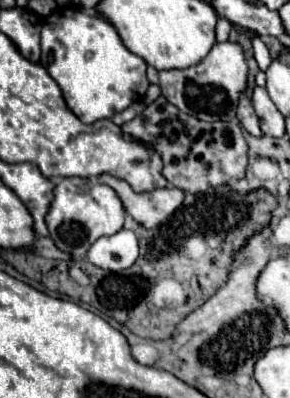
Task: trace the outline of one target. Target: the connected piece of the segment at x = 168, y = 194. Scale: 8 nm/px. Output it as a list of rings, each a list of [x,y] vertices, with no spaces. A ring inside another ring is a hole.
[[[102,174],[98,180],[118,194],[126,214],[130,214],[144,228],[154,228],[164,222],[184,200],[184,192],[172,186],[138,194],[130,188],[130,184],[110,174]]]

